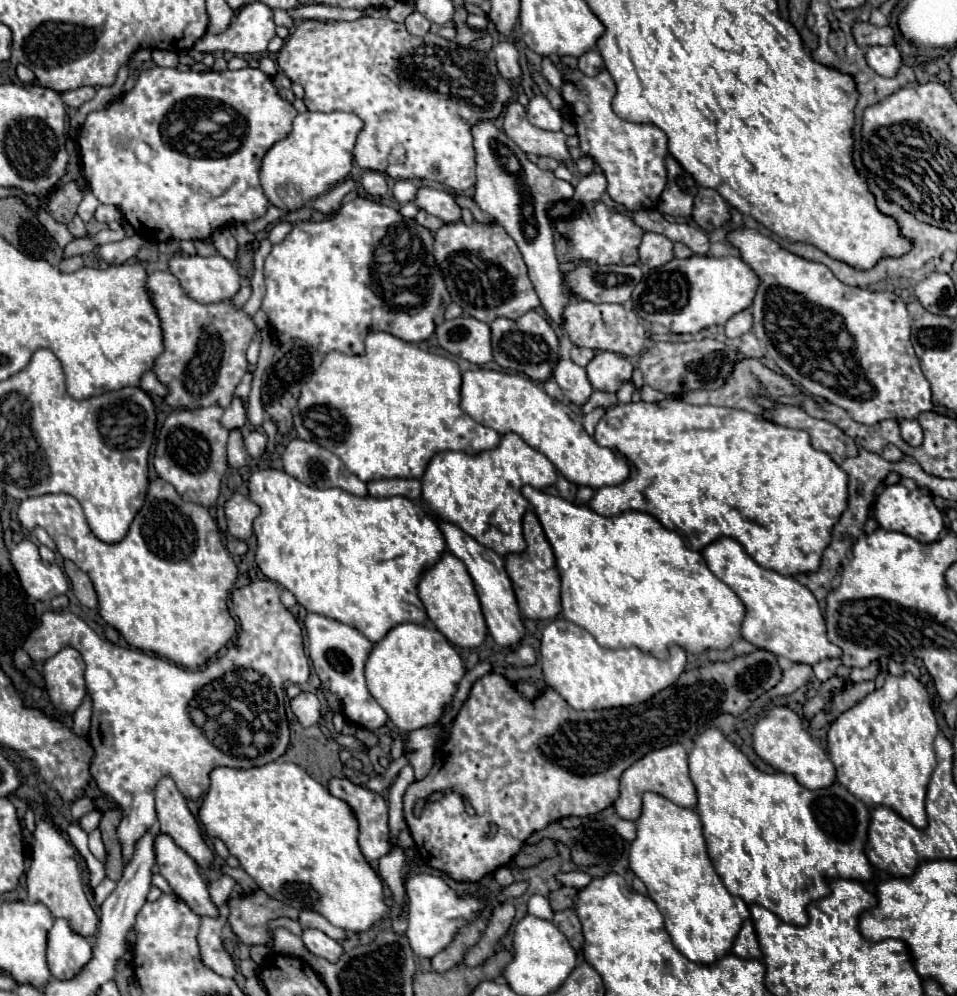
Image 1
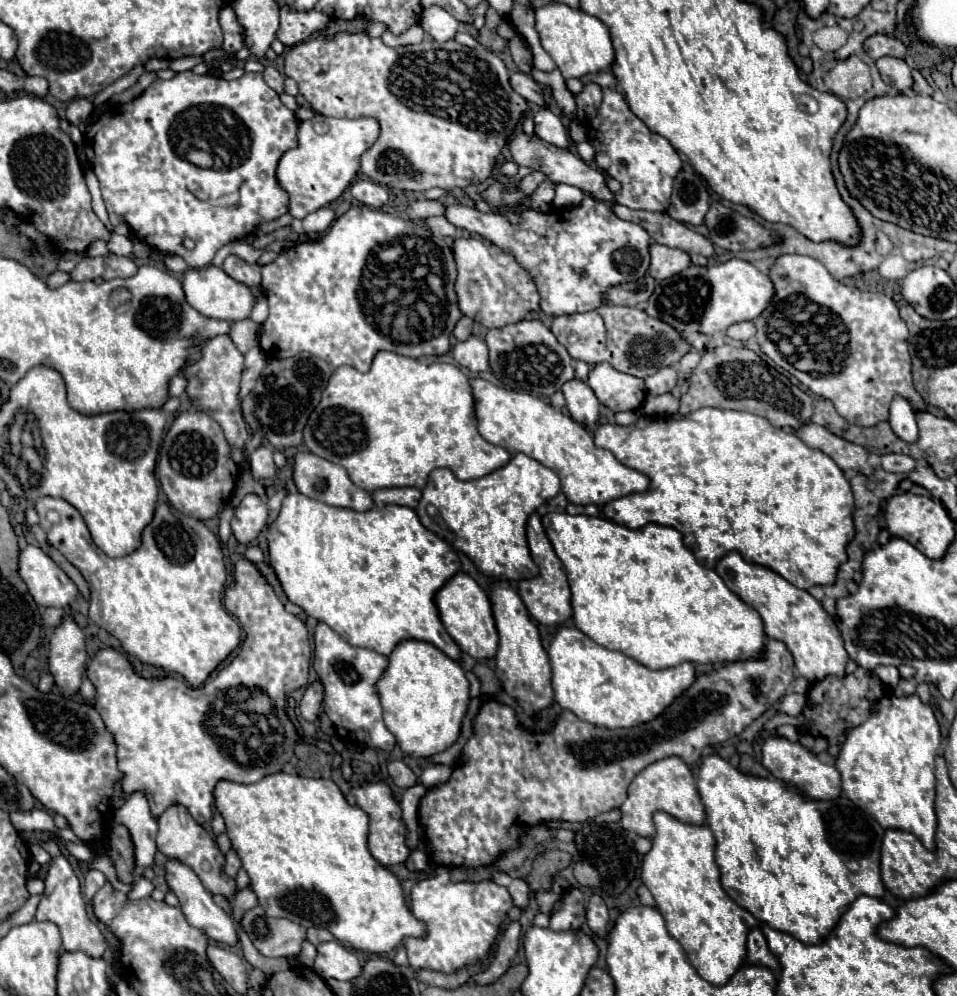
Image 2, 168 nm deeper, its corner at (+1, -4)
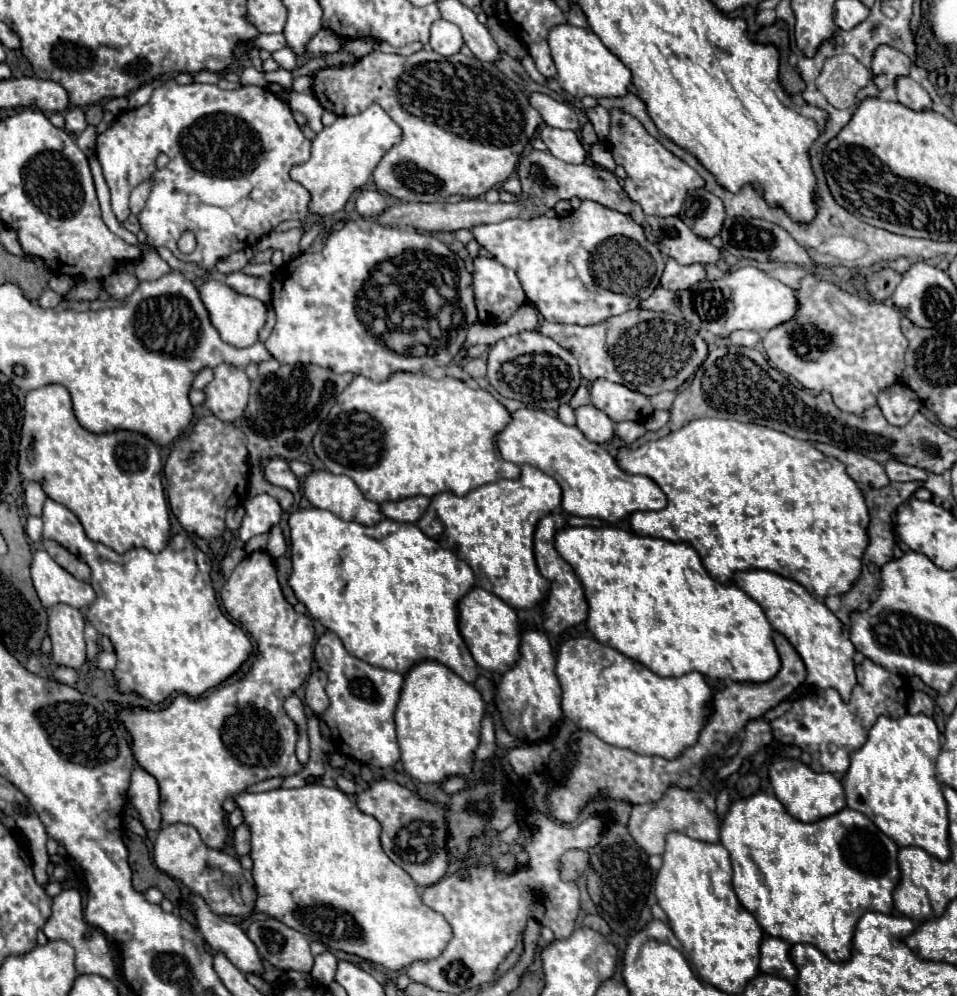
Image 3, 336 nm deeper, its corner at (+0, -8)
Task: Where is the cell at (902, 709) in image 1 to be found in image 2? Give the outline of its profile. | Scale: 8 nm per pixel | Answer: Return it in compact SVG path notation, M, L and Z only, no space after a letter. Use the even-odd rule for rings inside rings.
M886 696L878 702L872 716L854 728L846 742L840 748L836 758L836 770L842 776L842 790L858 808L864 808L884 830L904 830L914 836L928 848L936 850L934 834L936 834L936 778L934 778L934 758L940 752L940 728L934 718L934 712L928 704L924 704L918 696Z

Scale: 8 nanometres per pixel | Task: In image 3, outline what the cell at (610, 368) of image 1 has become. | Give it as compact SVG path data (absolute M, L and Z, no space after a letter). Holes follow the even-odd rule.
M599 378L591 384L591 404L603 410L613 422L645 422L653 412L653 406L645 394L605 378Z

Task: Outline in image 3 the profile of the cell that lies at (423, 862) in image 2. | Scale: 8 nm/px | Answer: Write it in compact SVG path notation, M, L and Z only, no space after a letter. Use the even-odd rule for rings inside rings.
M307 784L303 788L277 788L277 790L269 790L269 792L261 792L261 794L253 794L253 792L241 792L235 796L235 804L241 808L243 812L243 822L249 826L251 830L251 860L253 860L253 880L255 880L255 890L257 890L257 900L255 900L255 908L253 912L261 912L267 916L273 916L275 920L283 922L285 926L305 934L309 940L319 940L321 944L325 944L329 950L343 950L347 954L357 954L373 964L381 964L389 970L403 970L407 968L413 960L431 960L437 958L445 944L449 942L451 936L451 928L445 922L445 918L437 912L433 912L431 908L427 908L419 894L417 894L417 886L413 882L413 878L395 862L391 862L385 852L381 850L379 844L379 832L381 826L379 822L369 816L363 814L355 802L349 800L349 796L345 792L341 792L339 788L329 788L323 784Z

